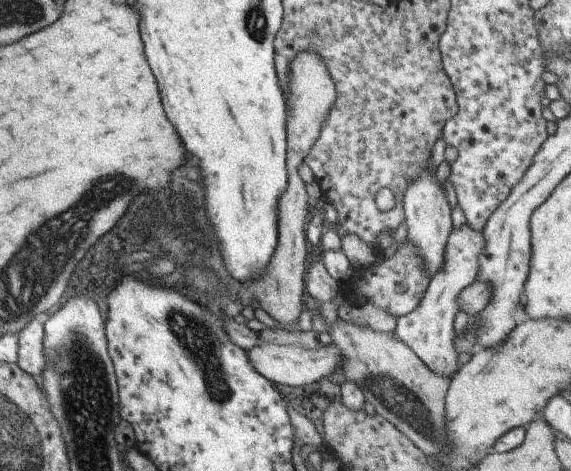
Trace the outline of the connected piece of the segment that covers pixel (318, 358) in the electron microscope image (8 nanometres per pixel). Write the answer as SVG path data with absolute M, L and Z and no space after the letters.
M261 343L246 350L250 366L256 370L260 376L266 378L274 385L285 385L290 387L305 387L314 385L317 380L332 374L337 369L342 370L342 358L336 346L320 346L320 348L306 349L302 346L278 345L273 343Z

